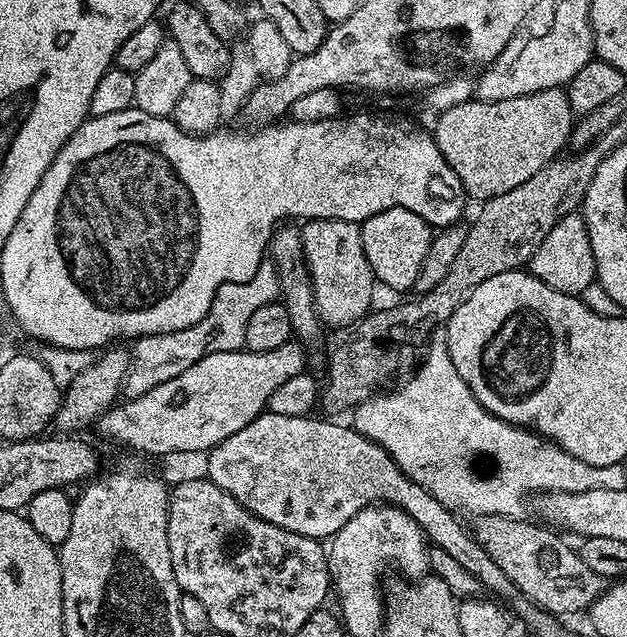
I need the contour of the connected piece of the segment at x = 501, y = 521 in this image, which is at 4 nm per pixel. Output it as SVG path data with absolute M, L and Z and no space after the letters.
M482 515L474 523L477 524L472 524L472 534L477 543L487 549L487 557L511 577L522 595L544 611L558 617L577 615L580 611L582 614L605 592L607 580L599 577L599 573L591 573L591 569L583 565L580 554L574 548L572 551L556 530L511 515Z

